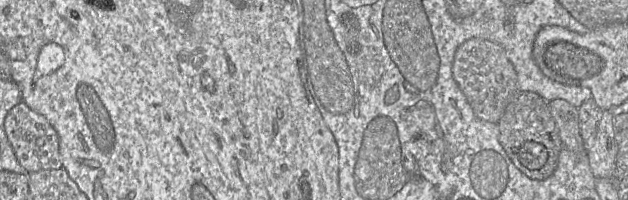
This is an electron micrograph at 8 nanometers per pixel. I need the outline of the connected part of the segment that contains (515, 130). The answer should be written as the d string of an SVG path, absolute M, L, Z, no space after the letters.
M516 91L498 122L499 141L513 164L534 180L545 180L555 171L562 142L549 102L535 92Z

